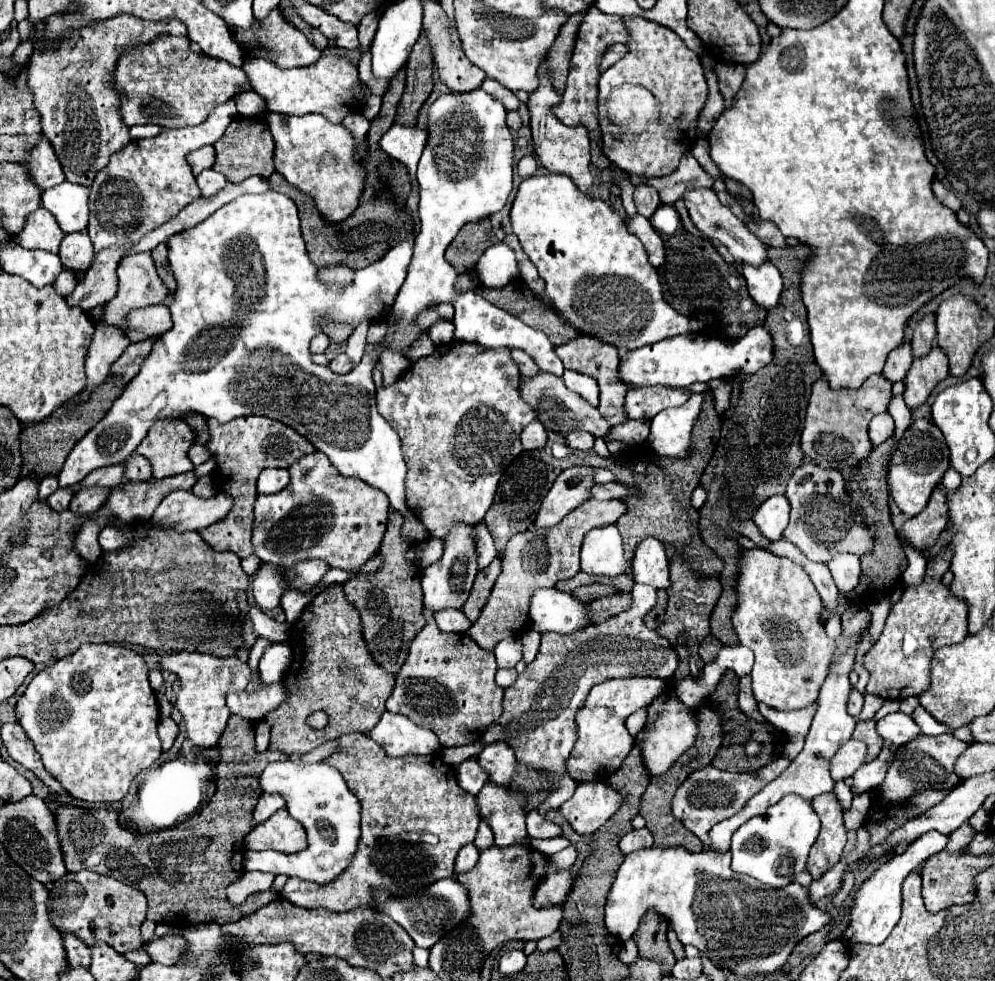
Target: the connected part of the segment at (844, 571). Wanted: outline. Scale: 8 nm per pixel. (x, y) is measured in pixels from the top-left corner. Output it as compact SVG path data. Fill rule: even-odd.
M835 554L835 558L827 562L827 568L831 570L833 580L841 592L853 590L855 584L859 582L861 566L859 566L859 558L853 554Z

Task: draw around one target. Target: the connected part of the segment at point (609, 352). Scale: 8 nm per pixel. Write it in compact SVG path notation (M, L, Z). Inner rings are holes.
M579 334L579 338L557 346L557 356L563 360L563 366L567 370L577 370L581 374L593 376L599 382L599 412L607 418L607 422L611 422L611 426L621 424L627 420L627 414L623 412L623 398L627 392L627 386L619 380L619 358L617 358L617 346L611 346L607 342L599 342L599 338L591 338L587 334Z

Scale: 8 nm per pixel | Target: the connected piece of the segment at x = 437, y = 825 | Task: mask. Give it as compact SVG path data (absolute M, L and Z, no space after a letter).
M347 734L339 738L339 744L341 750L325 760L341 772L349 790L361 802L361 838L357 852L353 854L349 868L343 870L339 878L327 882L327 886L319 886L301 878L289 878L279 892L281 898L301 908L327 908L331 912L347 912L359 906L377 910L377 902L373 898L373 892L377 890L393 896L403 896L415 890L423 890L441 878L451 878L459 850L475 840L479 826L475 796L459 788L455 780L455 770L447 766L439 758L439 754L389 758L383 748L379 748L367 734Z

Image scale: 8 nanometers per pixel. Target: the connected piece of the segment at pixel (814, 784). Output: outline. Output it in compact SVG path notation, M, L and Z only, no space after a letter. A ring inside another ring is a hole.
M849 650L849 652L843 654L843 656L839 658L839 662L829 670L829 676L827 676L827 680L823 682L821 692L819 692L817 712L815 712L811 730L809 730L809 734L807 734L807 738L805 738L805 748L803 748L803 750L799 752L799 756L789 764L789 768L787 768L779 778L775 778L773 782L769 782L761 792L757 792L757 794L743 806L743 810L741 810L739 814L731 816L731 818L727 818L727 820L723 820L723 822L717 822L717 824L711 828L709 846L707 846L709 852L715 852L715 854L729 852L729 842L731 842L733 832L735 832L743 822L747 822L749 818L763 814L769 806L773 806L775 802L779 802L785 794L799 794L799 796L803 796L805 800L813 800L815 796L833 790L835 782L833 782L831 776L829 776L829 760L831 760L831 756L841 748L841 744L851 738L853 728L855 728L855 724L857 724L857 722L853 720L853 716L849 716L847 710L845 710L845 702L847 702L849 692L851 692L849 670L853 668L853 658L855 658L855 652Z

